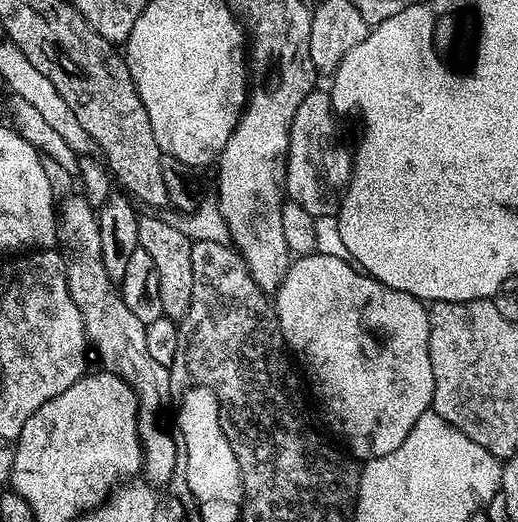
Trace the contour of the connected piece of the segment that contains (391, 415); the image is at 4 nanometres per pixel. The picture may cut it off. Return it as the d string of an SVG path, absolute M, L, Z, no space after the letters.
M320 254L299 256L289 266L280 288L274 292L276 316L284 341L298 363L300 358L299 366L302 371L304 366L303 374L311 398L312 395L316 398L329 429L344 439L357 460L386 457L386 453L398 449L398 445L406 441L418 417L425 415L432 406L434 369L430 365L428 348L428 307L410 293L390 289L385 283L378 282L347 263L339 254Z

